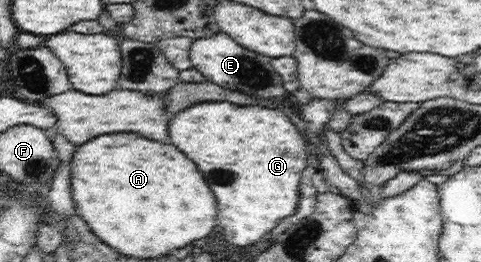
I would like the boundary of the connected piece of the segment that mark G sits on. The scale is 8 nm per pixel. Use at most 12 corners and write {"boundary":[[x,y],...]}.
{"boundary":[[203,102],[169,122],[226,240],[291,216],[305,138],[265,106]]}

